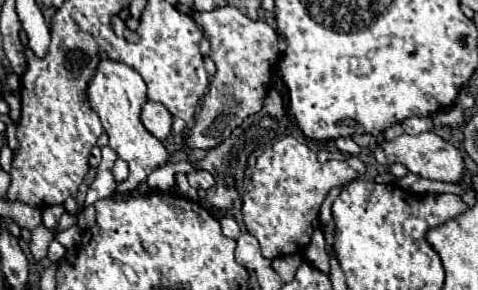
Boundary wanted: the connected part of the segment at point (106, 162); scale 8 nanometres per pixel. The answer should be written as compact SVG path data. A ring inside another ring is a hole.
M105 146L105 148L101 148L101 154L103 154L103 158L101 158L101 164L97 168L97 178L89 186L85 206L95 204L101 198L113 196L113 192L115 192L115 178L113 178L113 172L111 172L111 168L113 168L113 150L109 146Z

